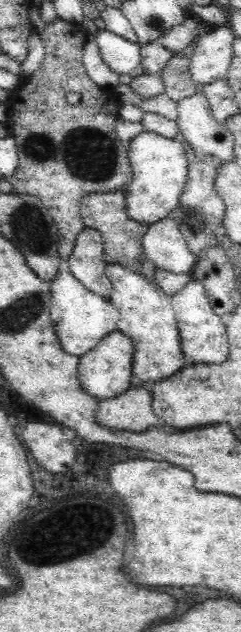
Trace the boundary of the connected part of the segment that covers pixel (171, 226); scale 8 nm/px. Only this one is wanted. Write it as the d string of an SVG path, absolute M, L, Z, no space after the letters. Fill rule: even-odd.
M173 216L148 225L142 240L145 255L153 260L156 269L173 273L190 273L197 258L188 248L187 241Z

